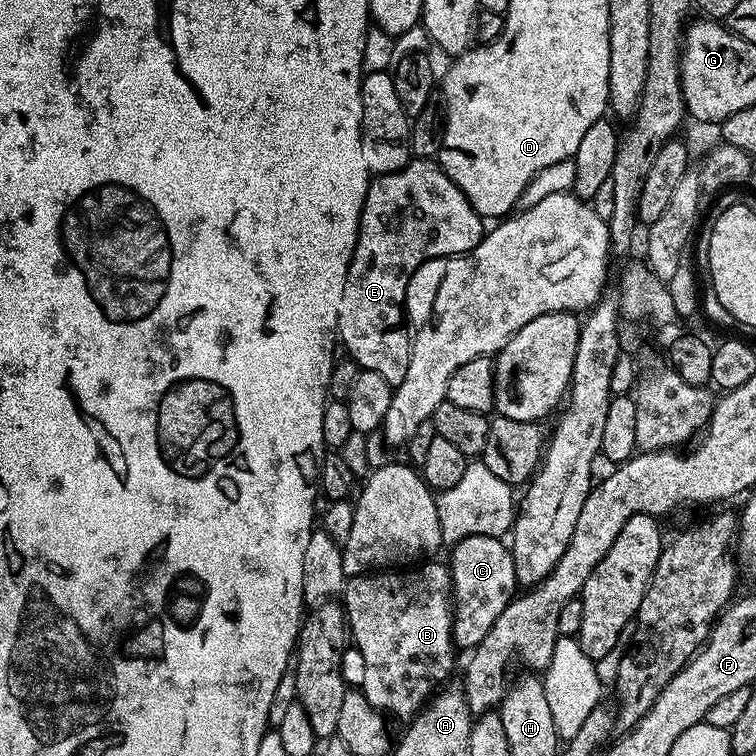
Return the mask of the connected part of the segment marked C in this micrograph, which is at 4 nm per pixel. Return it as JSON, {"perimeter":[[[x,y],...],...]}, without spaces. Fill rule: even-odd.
{"perimeter":[[[470,536],[451,545],[452,557],[446,560],[452,573],[452,642],[460,650],[478,647],[482,638],[498,622],[498,614],[517,595],[518,585],[514,574],[511,547],[498,536]],[[504,543],[504,544],[503,544]]]}

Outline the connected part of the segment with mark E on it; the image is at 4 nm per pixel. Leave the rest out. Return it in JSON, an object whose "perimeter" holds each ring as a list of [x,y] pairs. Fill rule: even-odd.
{"perimeter":[[[413,158],[406,167],[394,174],[377,176],[368,185],[366,202],[360,215],[360,229],[356,249],[346,274],[346,290],[342,290],[342,302],[338,306],[339,343],[356,367],[374,374],[382,374],[392,389],[406,378],[406,366],[410,366],[412,336],[404,329],[404,299],[408,296],[408,283],[412,275],[427,260],[439,261],[450,256],[462,256],[474,250],[486,235],[485,221],[470,206],[466,194],[454,186],[454,182],[440,169],[432,158]]]}

